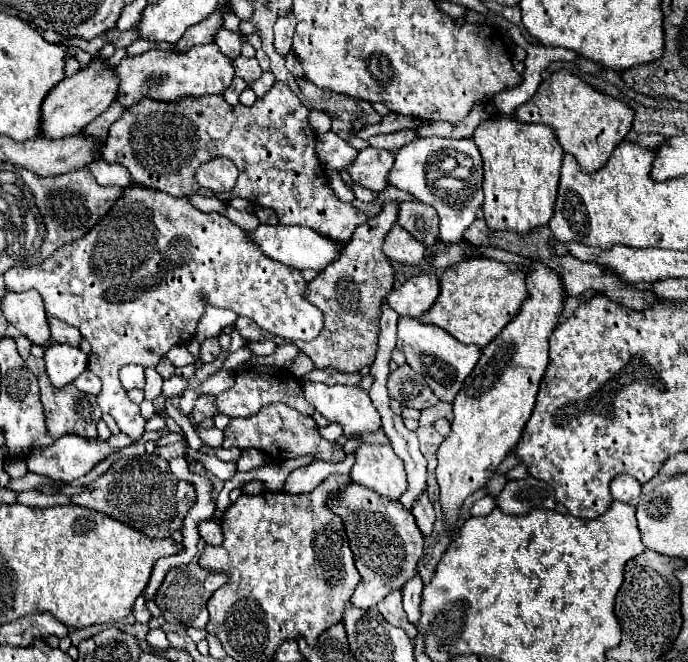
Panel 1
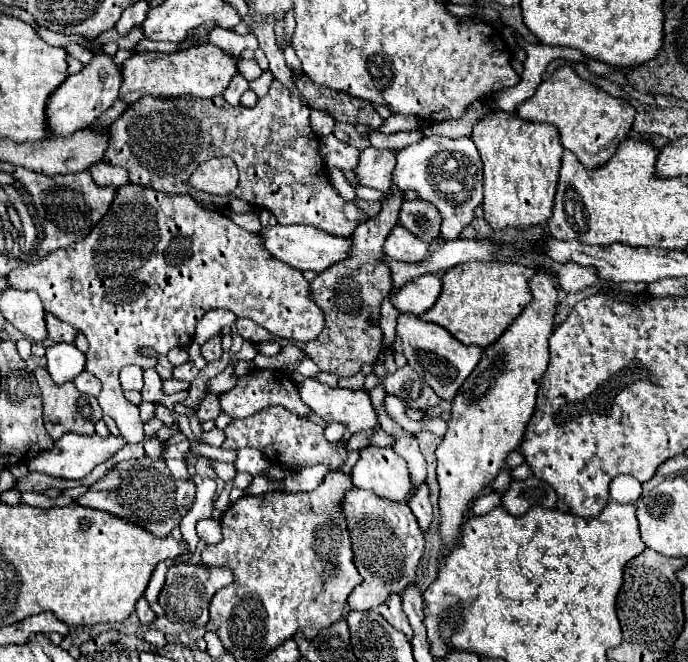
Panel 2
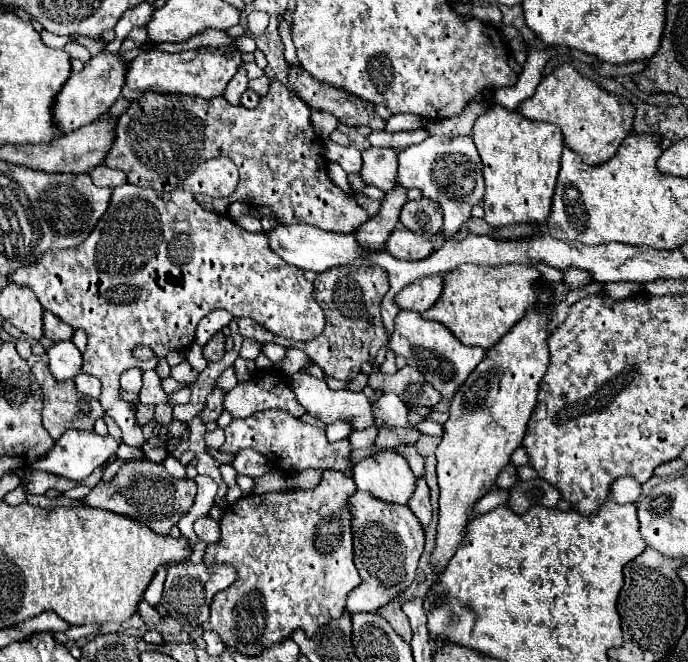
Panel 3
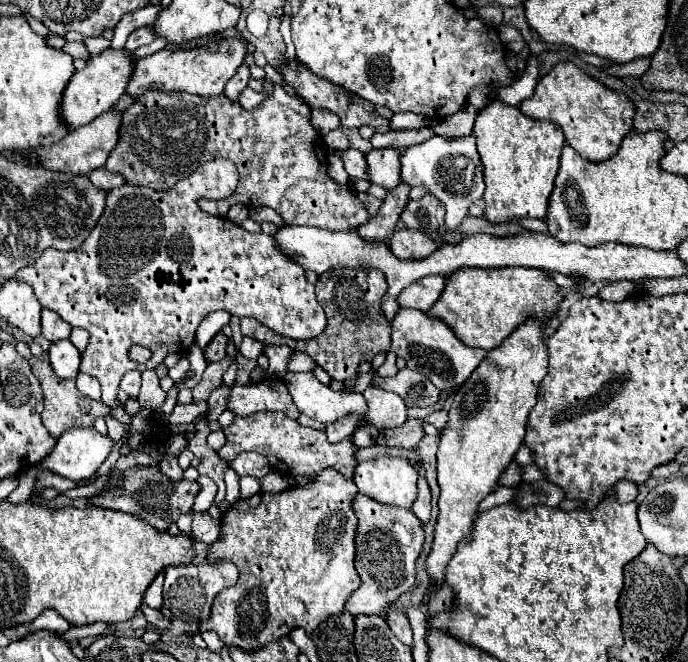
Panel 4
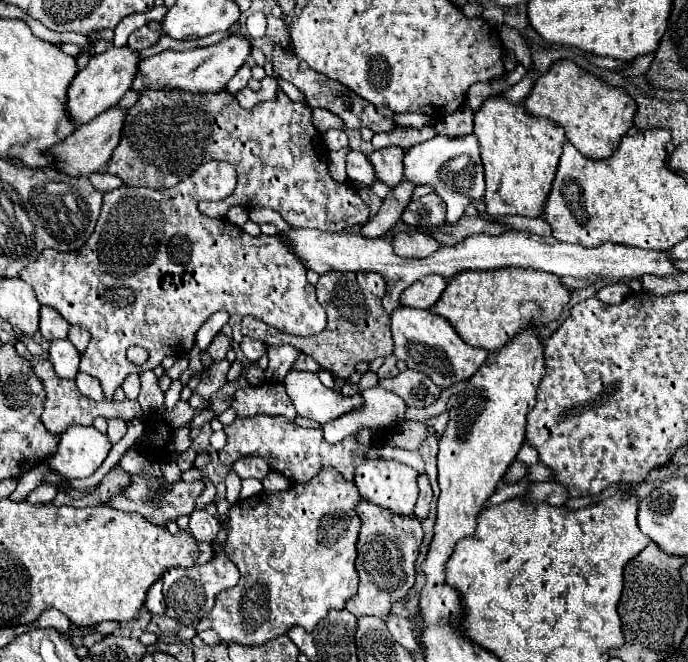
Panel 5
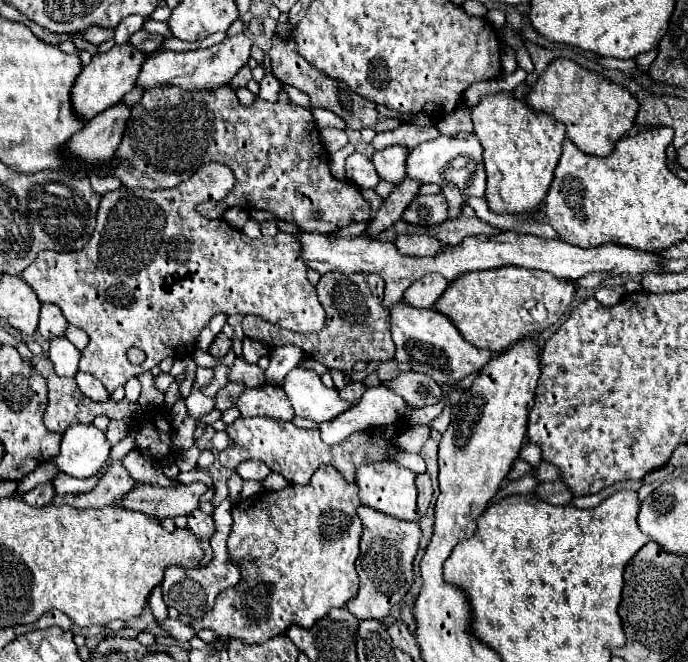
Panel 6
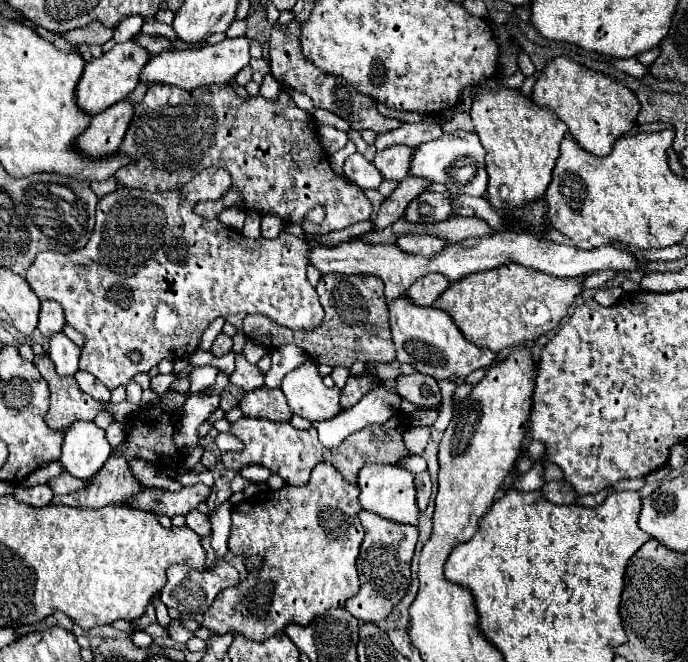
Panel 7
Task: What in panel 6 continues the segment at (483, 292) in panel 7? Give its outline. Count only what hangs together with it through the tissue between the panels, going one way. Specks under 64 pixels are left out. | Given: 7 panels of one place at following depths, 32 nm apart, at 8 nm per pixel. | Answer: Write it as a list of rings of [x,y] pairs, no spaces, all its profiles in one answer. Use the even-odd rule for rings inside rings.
[[[508,266],[460,276],[436,300],[434,310],[446,314],[470,344],[498,354],[556,324],[566,314],[576,290],[576,284],[570,280],[560,280],[540,270]]]

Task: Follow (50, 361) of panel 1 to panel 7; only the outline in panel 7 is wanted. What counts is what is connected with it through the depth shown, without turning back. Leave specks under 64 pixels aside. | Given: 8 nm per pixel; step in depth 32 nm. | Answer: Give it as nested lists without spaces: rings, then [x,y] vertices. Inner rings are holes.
[[[58,332],[56,336],[50,336],[50,350],[48,350],[56,372],[60,376],[74,376],[78,370],[78,360],[80,360],[80,348],[64,334]]]

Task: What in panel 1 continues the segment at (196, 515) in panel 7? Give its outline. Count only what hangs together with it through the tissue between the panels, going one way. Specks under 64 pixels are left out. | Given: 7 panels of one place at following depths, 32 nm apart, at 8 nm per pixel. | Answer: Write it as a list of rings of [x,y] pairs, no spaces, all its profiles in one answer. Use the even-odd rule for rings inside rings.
[[[202,520],[198,524],[198,534],[200,538],[206,540],[206,544],[212,544],[212,546],[218,546],[222,542],[222,530],[218,520]]]

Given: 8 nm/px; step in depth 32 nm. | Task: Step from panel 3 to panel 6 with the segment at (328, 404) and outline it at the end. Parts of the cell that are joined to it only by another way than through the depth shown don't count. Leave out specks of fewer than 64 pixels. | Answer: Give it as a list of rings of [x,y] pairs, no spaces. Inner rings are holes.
[[[294,368],[282,382],[282,388],[296,416],[314,422],[326,422],[348,410],[352,404],[340,400],[336,388],[326,388],[320,376],[310,368]]]

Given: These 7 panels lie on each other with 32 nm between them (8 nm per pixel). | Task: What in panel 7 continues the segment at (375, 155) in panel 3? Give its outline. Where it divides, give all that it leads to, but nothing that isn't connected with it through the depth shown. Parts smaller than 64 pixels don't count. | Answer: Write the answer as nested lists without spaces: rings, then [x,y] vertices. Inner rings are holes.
[[[390,146],[382,152],[376,152],[374,166],[386,180],[402,182],[408,178],[408,164],[412,162],[412,148],[408,146]]]

